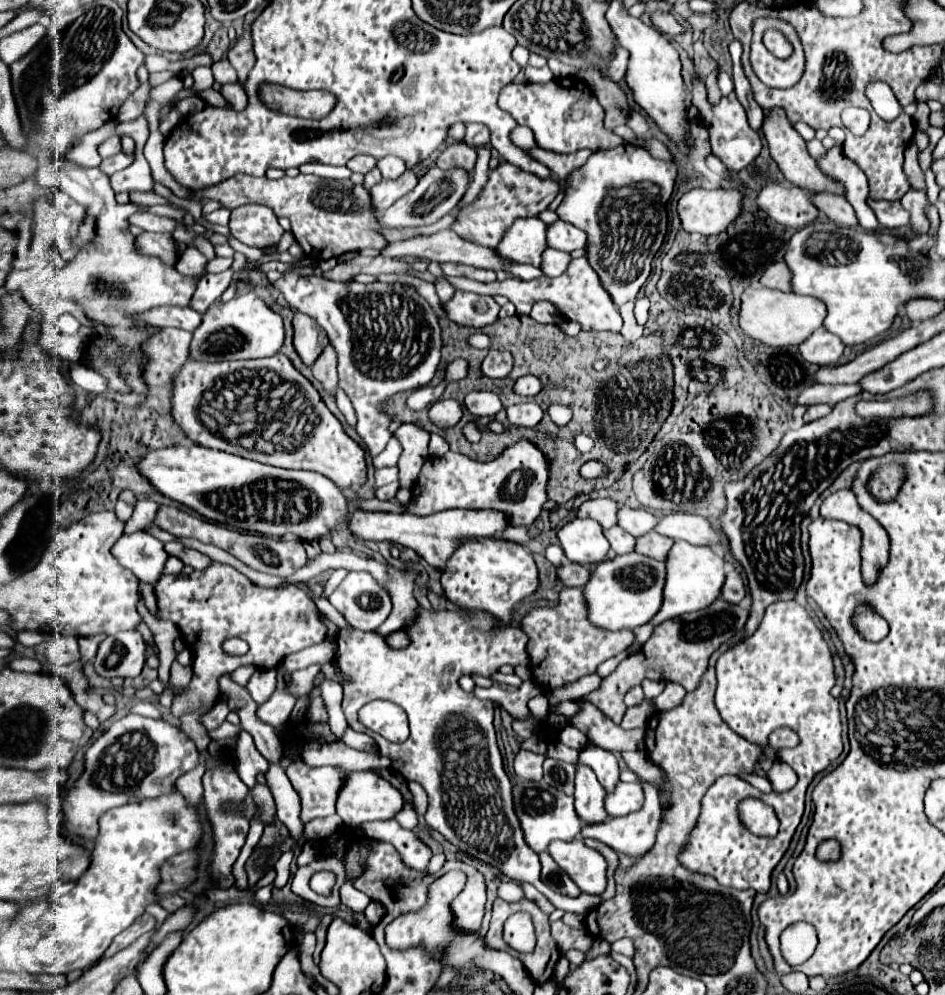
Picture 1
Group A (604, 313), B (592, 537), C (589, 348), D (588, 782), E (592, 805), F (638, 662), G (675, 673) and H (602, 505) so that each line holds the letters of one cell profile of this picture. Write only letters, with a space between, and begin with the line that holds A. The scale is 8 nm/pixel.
A
B
C
D E
F G
H

